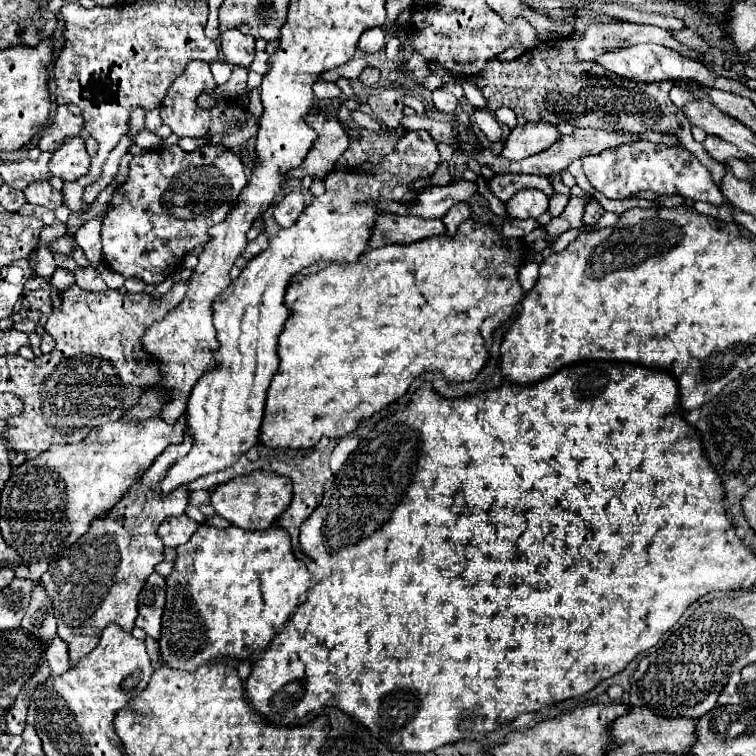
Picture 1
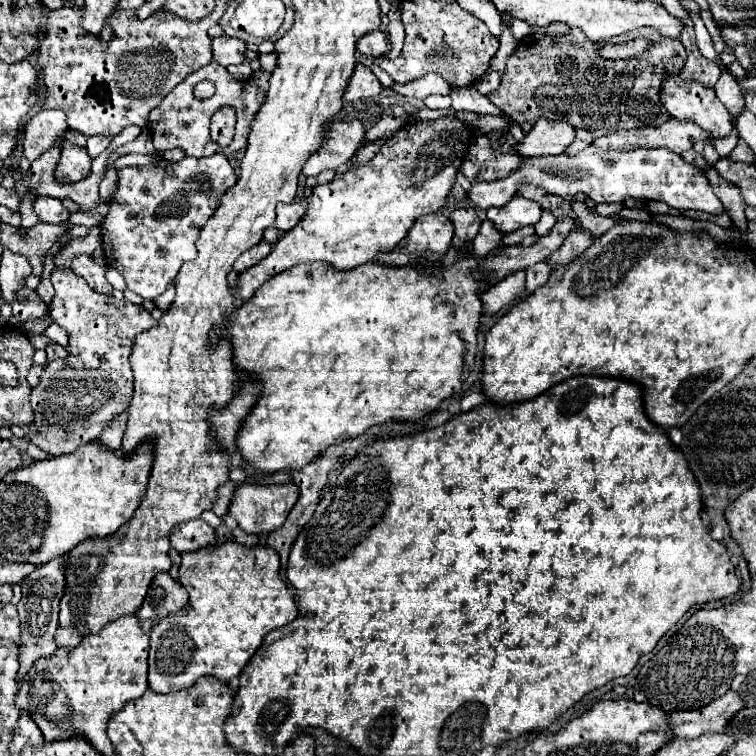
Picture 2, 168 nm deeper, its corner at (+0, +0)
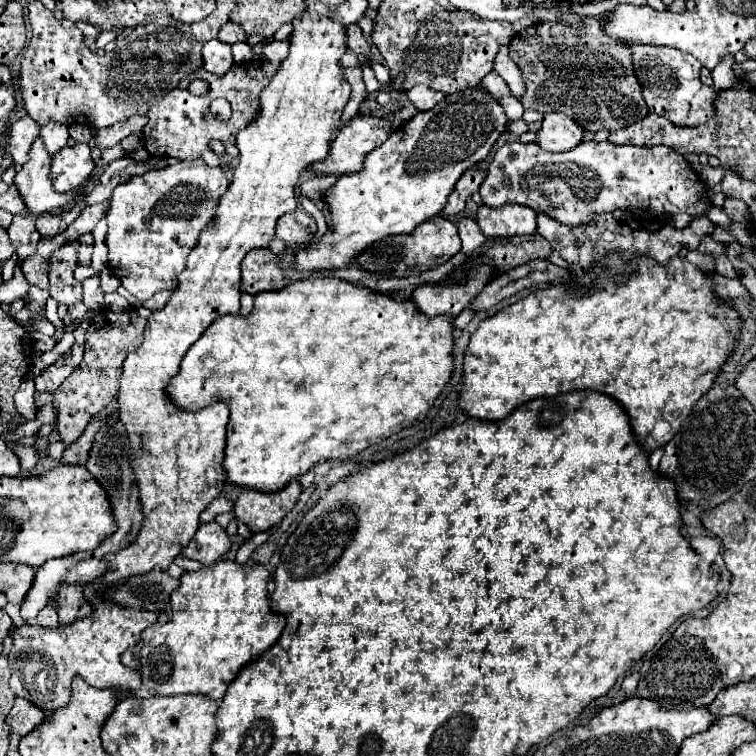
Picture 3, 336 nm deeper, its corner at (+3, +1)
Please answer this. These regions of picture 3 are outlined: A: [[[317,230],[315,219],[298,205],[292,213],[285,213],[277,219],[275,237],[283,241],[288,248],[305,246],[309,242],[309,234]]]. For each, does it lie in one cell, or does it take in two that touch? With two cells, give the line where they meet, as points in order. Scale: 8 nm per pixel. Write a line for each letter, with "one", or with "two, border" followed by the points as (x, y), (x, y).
A: one

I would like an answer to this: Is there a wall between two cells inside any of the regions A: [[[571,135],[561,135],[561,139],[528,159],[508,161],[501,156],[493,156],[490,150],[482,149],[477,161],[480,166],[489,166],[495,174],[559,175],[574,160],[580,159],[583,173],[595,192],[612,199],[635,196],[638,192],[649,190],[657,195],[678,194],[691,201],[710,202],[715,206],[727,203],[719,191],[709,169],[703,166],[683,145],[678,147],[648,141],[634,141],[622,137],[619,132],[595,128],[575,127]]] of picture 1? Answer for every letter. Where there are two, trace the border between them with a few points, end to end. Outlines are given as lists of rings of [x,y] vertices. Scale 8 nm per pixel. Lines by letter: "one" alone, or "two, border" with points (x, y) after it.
A: two, border (631, 140), (620, 143), (617, 146), (607, 147), (597, 153), (584, 155), (580, 159)

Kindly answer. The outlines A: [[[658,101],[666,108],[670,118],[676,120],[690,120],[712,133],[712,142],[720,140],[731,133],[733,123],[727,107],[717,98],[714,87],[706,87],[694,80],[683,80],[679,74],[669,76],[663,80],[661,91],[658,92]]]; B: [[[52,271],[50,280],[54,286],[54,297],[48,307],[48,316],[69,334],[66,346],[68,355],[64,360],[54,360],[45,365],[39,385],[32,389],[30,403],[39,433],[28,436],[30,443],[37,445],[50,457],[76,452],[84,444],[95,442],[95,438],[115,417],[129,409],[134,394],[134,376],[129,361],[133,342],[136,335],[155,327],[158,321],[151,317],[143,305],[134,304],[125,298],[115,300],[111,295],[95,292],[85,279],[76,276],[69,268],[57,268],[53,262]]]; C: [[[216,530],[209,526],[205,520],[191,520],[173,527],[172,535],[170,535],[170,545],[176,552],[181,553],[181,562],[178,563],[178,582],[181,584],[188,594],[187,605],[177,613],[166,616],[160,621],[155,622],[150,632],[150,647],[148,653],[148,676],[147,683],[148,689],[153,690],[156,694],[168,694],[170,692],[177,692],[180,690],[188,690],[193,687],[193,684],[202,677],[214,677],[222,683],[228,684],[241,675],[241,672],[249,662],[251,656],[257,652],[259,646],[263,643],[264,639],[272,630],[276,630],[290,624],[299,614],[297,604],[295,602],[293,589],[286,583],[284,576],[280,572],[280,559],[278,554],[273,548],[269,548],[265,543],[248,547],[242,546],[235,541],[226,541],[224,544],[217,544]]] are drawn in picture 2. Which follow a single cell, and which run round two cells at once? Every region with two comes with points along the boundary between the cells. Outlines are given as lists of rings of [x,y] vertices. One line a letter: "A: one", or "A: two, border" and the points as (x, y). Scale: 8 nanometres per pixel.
A: one
B: one
C: two, border (217, 545), (211, 546), (208, 549), (201, 548), (181, 553)

